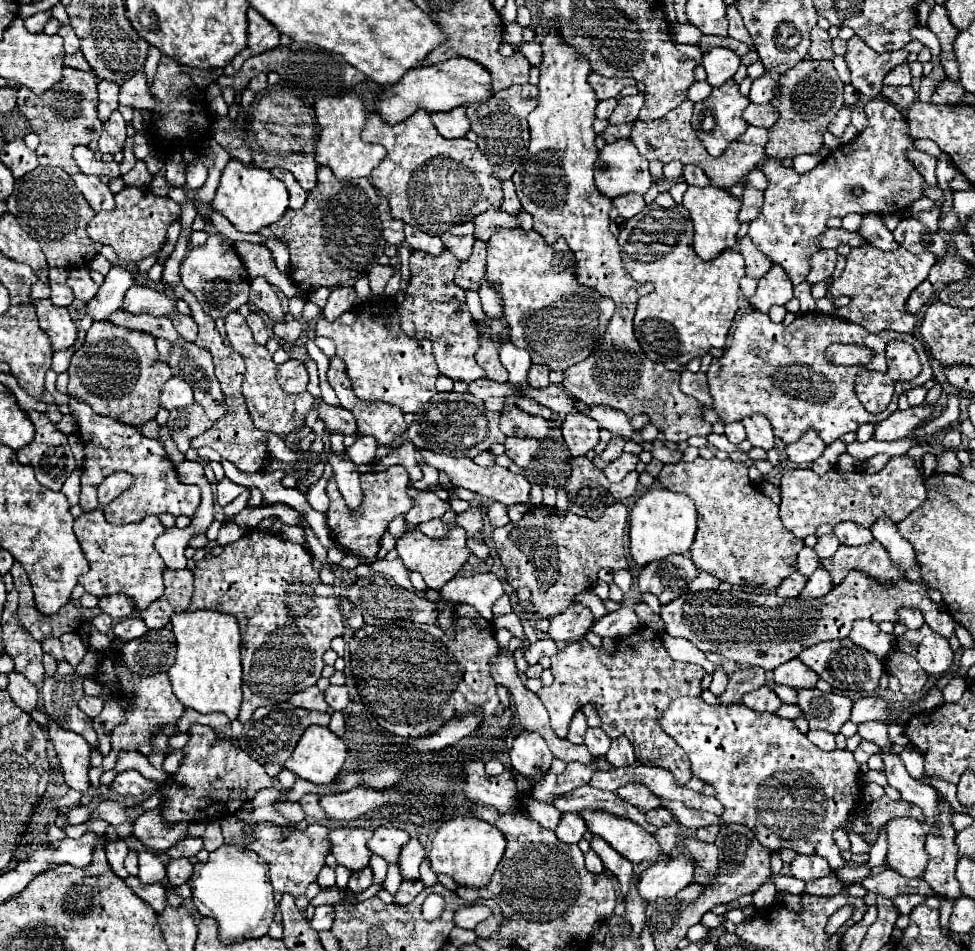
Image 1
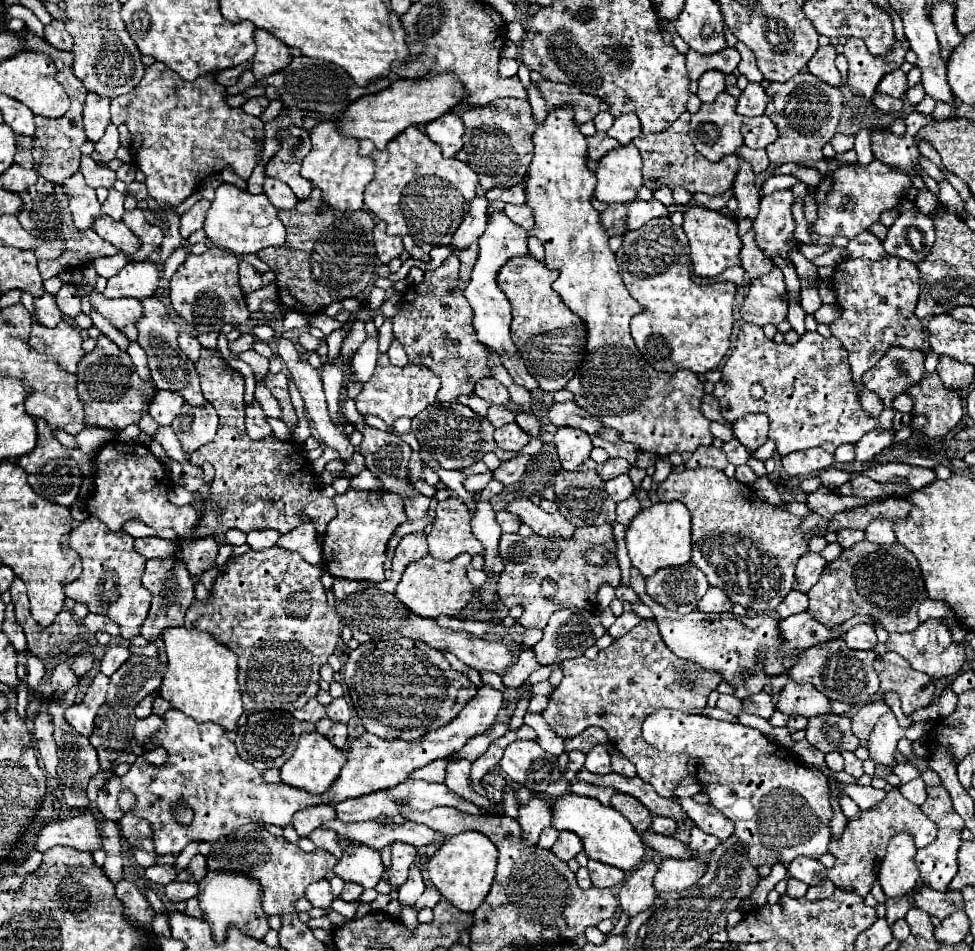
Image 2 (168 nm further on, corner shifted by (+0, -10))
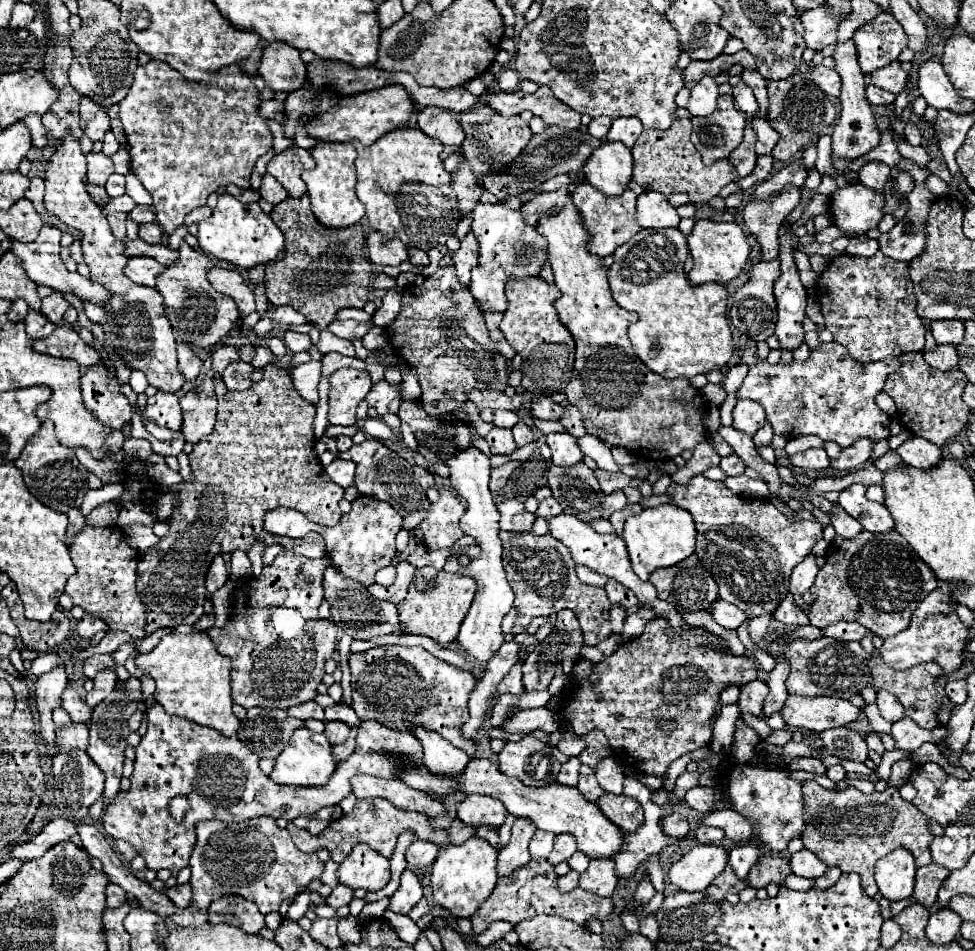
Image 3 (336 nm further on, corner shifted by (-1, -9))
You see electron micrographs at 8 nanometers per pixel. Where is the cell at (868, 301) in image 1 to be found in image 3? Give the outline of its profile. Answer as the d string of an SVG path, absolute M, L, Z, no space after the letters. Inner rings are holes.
M882 253L874 257L854 257L854 255L840 255L828 263L828 269L818 279L818 301L824 315L824 325L832 331L834 341L844 345L852 359L860 363L870 363L886 357L896 357L910 351L924 349L924 335L926 327L922 319L916 315L916 297L912 291L912 281L908 275L908 263L894 261Z

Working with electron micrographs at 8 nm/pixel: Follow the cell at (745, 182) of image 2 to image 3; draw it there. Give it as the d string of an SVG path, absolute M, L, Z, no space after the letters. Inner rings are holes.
M750 123L746 125L744 129L744 141L730 153L730 163L736 167L738 171L738 177L746 177L754 171L754 165L756 165L756 151L754 151L754 143L756 143L756 135L754 131L750 129Z

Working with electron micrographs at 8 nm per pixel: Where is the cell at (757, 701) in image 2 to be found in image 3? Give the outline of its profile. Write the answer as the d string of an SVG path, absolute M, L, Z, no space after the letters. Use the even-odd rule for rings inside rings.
M752 681L748 685L740 687L740 711L748 711L752 715L762 717L762 705L764 705L764 697L768 695L768 685L764 681Z

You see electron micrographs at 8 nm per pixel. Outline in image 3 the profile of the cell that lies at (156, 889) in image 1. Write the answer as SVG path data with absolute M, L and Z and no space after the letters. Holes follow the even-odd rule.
M110 883L108 889L106 889L106 905L108 905L110 909L114 909L114 907L122 907L122 905L126 905L126 903L128 903L126 891L124 891L122 887Z

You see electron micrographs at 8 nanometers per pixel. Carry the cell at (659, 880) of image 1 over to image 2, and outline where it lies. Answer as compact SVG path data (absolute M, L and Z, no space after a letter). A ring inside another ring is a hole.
M665 858L659 864L653 886L657 892L687 890L707 872L707 866L705 858Z

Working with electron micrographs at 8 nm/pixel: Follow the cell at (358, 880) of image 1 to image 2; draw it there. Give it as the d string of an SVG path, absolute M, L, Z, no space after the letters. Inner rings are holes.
M345 884L343 892L341 892L341 898L343 898L345 902L357 902L357 900L359 900L359 896L361 896L361 892L363 892L363 888L361 888L361 886Z

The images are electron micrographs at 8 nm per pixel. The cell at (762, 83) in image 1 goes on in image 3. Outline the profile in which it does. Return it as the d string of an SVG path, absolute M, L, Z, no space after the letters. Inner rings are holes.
M740 81L740 85L734 87L734 103L736 103L736 109L746 113L748 119L756 117L756 109L758 109L758 101L752 93L752 89L748 89L748 85L744 85L744 81Z

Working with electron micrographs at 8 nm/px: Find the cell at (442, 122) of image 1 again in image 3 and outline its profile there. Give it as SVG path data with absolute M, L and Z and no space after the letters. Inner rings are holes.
M424 107L418 113L418 127L428 135L438 139L444 145L444 151L440 153L442 159L446 159L450 153L458 151L464 141L464 131L460 129L460 123L456 121L452 111L440 109L440 107Z

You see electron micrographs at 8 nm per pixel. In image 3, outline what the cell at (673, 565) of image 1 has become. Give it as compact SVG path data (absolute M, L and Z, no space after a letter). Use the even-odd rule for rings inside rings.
M696 555L678 565L656 569L650 575L650 583L656 587L660 599L672 603L682 613L708 609L718 599L718 587Z

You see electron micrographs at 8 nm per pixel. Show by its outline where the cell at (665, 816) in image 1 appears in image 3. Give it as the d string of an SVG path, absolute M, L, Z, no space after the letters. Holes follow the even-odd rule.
M670 813L670 815L666 815L664 821L662 821L662 829L664 829L666 835L676 837L676 839L682 839L682 837L688 835L690 825L688 825L688 821L686 821L680 813Z

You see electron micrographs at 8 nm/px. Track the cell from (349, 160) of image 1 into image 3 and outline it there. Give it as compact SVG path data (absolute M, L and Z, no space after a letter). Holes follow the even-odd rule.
M320 141L312 151L316 167L302 173L304 183L308 185L308 197L312 203L312 213L326 227L350 227L360 221L366 213L364 205L356 197L356 149L352 143L328 143Z

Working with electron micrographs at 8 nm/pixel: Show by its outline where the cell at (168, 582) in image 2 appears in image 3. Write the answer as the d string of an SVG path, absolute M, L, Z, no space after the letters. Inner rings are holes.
M270 363L264 367L264 375L258 383L252 383L246 391L230 391L226 389L220 375L214 377L214 391L218 397L218 421L212 435L200 439L194 445L190 457L190 467L194 471L194 481L182 483L178 489L178 505L172 513L170 531L160 543L144 553L138 561L138 593L146 605L146 633L154 633L160 627L176 627L176 625L194 625L204 609L206 587L204 577L208 565L218 553L232 553L236 549L248 551L254 539L262 539L266 545L280 543L284 549L294 551L304 557L324 557L324 539L318 533L310 533L300 539L278 537L264 529L264 517L268 511L276 507L292 507L304 513L310 521L326 527L334 527L342 513L338 501L344 497L344 489L328 479L324 467L320 465L314 445L316 437L312 431L314 421L314 405L300 397L294 389L290 373L278 363Z

